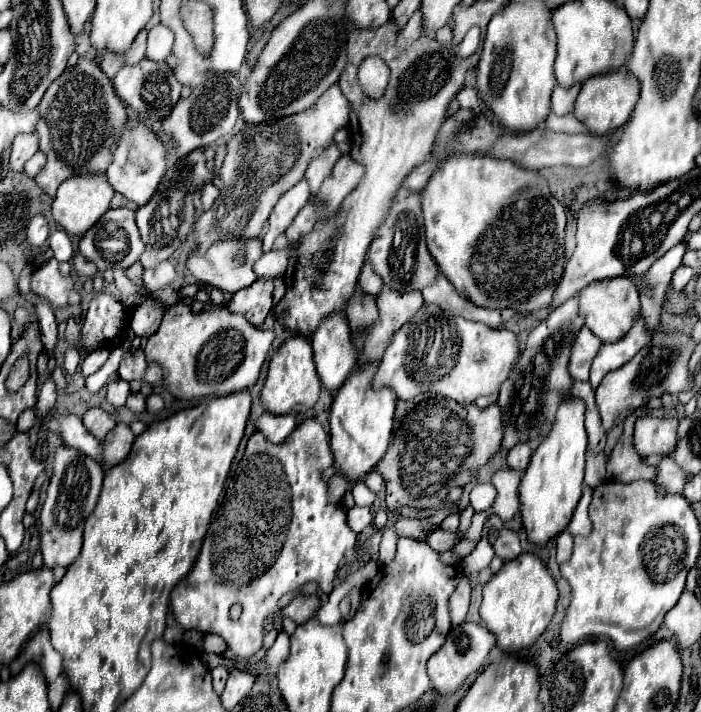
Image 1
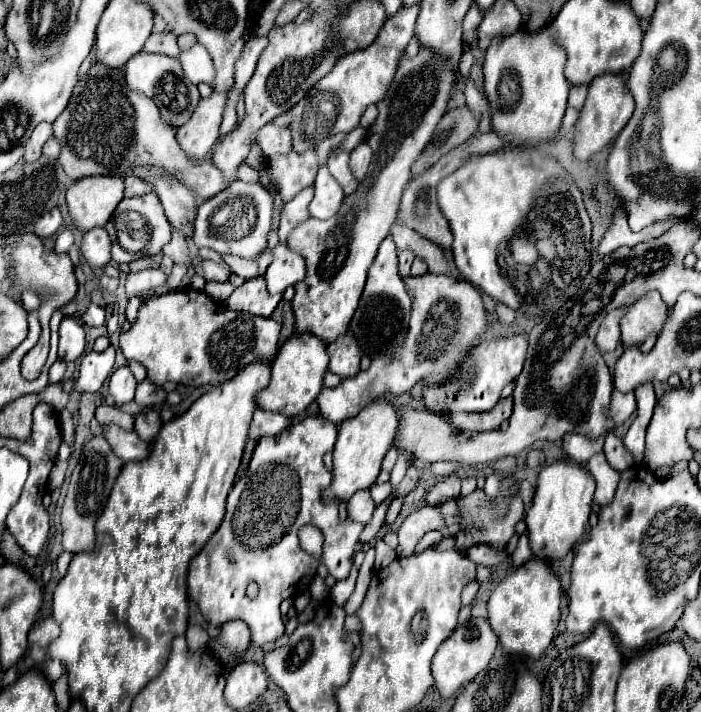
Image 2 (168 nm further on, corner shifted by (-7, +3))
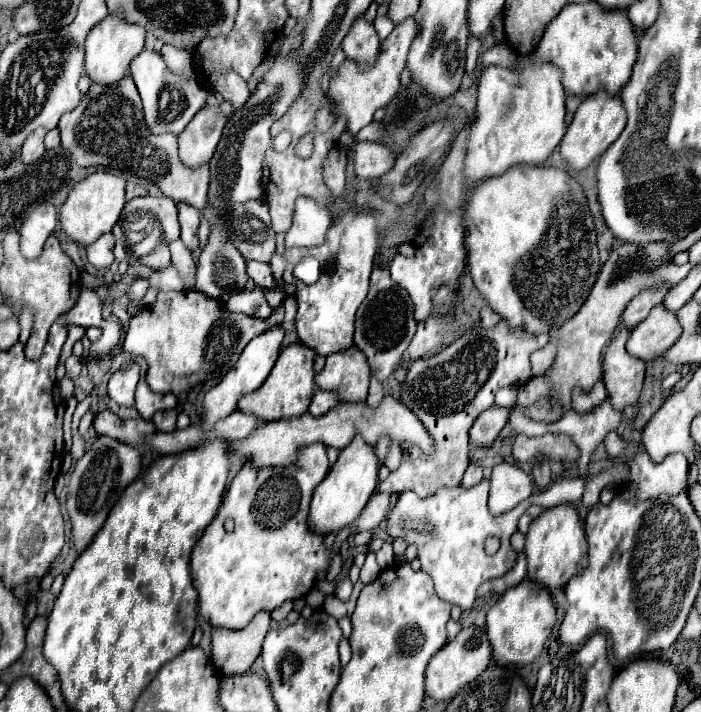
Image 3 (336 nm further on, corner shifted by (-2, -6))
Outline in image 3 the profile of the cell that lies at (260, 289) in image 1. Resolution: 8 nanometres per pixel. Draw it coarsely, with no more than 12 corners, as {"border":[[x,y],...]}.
{"border":[[260,288],[238,292],[226,302],[230,312],[262,318],[272,308]]}

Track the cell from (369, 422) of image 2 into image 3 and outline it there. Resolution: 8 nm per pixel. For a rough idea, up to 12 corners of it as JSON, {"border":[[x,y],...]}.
{"border":[[356,436],[314,490],[320,534],[360,516],[378,484],[374,448]]}

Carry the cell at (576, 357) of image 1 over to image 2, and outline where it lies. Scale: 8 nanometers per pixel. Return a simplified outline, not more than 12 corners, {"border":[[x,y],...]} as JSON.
{"border":[[625,307],[613,309],[601,323],[597,347],[609,353],[621,339],[621,313]]}

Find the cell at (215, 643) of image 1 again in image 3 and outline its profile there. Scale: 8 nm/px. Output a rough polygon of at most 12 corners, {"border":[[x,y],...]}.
{"border":[[260,612],[242,630],[214,628],[212,666],[248,672],[272,618]]}

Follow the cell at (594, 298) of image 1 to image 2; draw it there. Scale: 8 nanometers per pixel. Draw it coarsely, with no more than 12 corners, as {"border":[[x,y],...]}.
{"border":[[659,293],[627,307],[625,347],[659,335],[671,309]]}

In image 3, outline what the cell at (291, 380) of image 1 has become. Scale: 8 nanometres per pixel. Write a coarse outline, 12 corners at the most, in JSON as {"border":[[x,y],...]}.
{"border":[[286,346],[272,374],[238,410],[290,420],[314,396],[316,352]]}

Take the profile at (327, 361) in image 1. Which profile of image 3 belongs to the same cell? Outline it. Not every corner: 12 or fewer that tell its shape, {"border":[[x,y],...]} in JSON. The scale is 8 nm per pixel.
{"border":[[360,350],[326,356],[318,388],[364,402],[370,368]]}

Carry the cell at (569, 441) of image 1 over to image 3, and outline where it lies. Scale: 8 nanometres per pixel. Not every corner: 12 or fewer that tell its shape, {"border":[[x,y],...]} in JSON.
{"border":[[572,504],[530,524],[528,578],[566,586],[588,560],[586,532]]}

